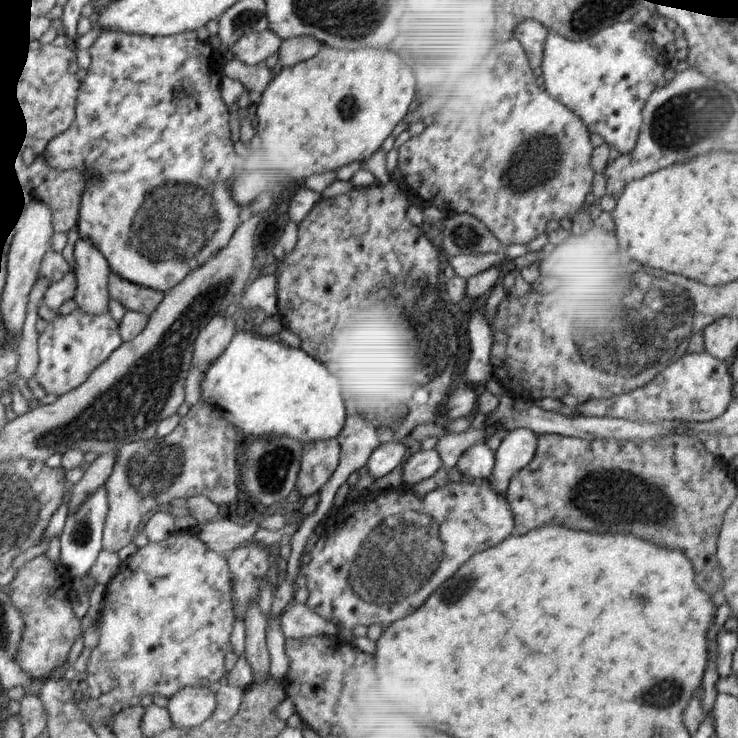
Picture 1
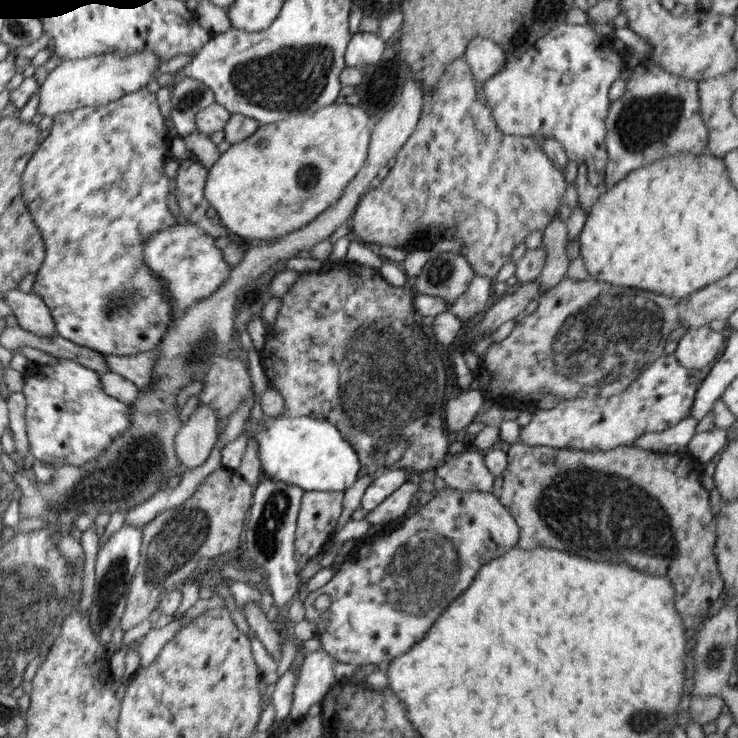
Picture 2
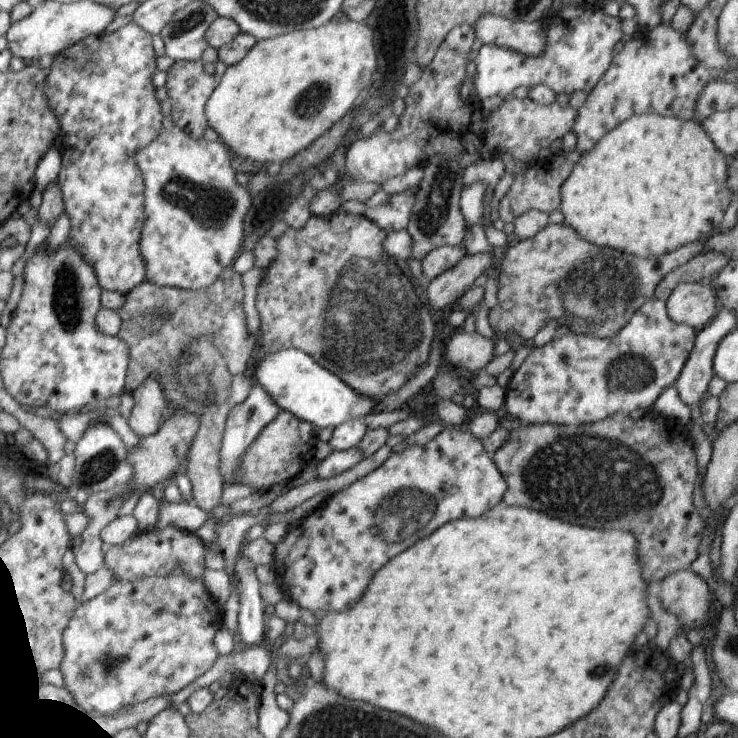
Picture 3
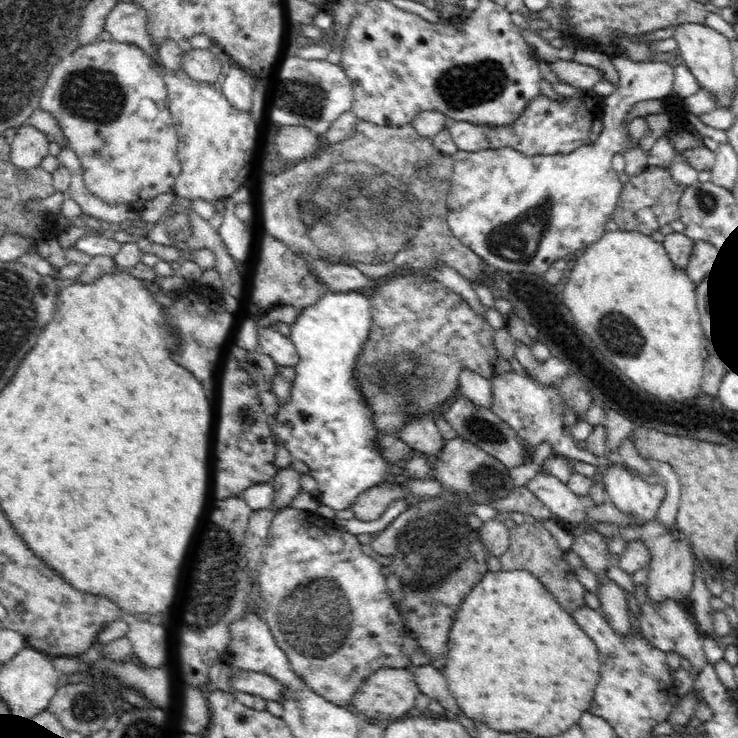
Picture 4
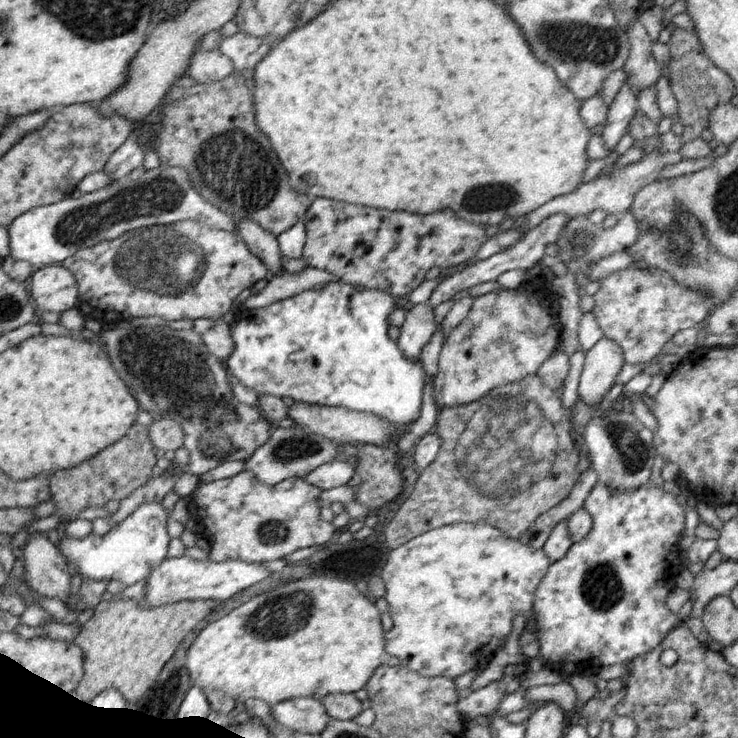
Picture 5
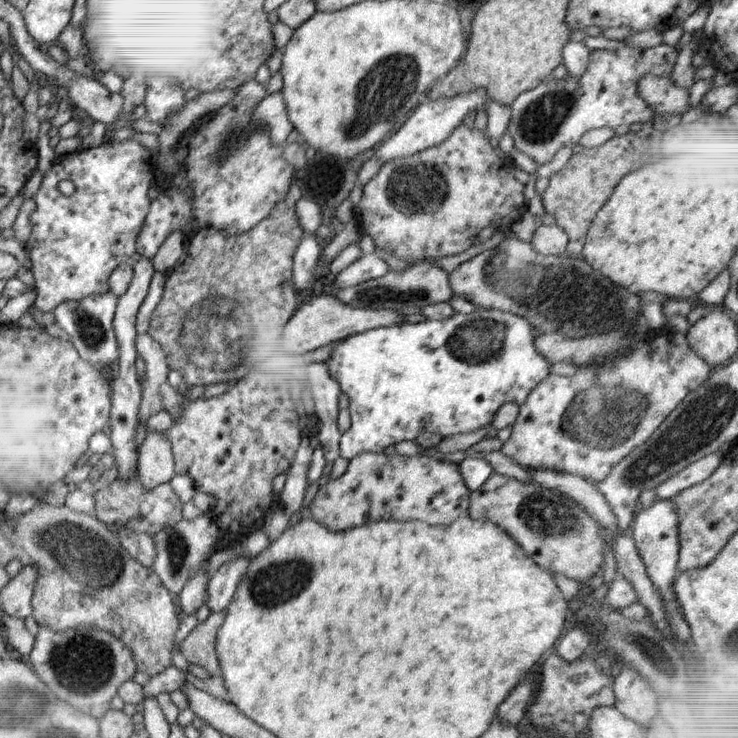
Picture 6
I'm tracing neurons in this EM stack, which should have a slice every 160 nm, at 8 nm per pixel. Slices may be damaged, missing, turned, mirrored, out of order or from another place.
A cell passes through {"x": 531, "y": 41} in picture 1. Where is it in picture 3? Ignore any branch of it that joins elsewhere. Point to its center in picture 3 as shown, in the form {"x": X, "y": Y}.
{"x": 527, "y": 37}

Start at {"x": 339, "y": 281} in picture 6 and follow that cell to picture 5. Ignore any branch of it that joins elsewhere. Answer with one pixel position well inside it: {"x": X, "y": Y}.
{"x": 329, "y": 474}

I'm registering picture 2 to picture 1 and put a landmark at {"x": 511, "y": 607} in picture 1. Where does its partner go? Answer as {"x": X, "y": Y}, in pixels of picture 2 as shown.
{"x": 527, "y": 628}

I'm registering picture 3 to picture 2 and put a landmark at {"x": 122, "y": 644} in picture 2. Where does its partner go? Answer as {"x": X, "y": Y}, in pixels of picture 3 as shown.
{"x": 79, "y": 561}

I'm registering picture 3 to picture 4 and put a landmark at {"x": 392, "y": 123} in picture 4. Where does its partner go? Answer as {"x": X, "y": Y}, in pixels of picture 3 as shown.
{"x": 119, "y": 352}

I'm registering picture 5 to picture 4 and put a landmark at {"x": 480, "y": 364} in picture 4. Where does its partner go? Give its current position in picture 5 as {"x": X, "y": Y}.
{"x": 328, "y": 490}

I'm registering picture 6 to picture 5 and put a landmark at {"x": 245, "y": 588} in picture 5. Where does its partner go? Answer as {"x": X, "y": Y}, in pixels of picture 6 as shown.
{"x": 415, "y": 113}

